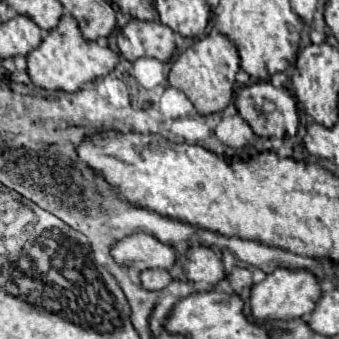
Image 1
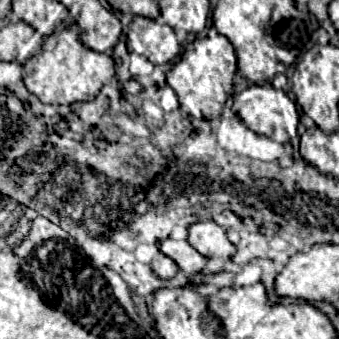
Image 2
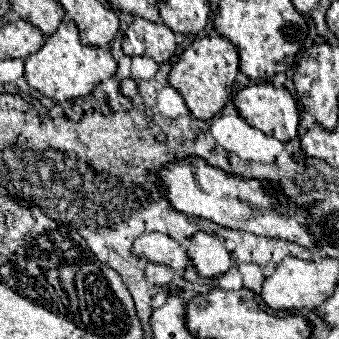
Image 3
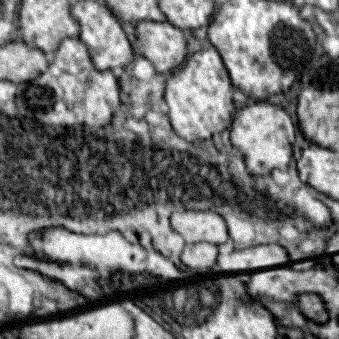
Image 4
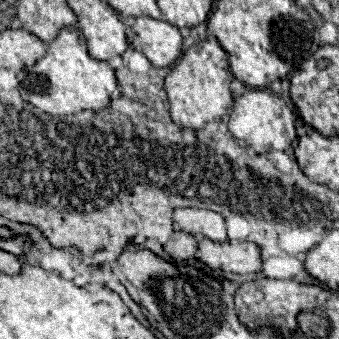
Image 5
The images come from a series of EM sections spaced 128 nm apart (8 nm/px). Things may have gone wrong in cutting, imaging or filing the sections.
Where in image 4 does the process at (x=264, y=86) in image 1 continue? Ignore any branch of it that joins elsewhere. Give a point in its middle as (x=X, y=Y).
(x=265, y=133)

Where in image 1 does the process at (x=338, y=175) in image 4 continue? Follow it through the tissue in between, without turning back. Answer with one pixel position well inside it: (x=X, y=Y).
(x=335, y=144)

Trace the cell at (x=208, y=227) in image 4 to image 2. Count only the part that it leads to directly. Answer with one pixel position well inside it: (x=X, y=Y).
(x=206, y=236)

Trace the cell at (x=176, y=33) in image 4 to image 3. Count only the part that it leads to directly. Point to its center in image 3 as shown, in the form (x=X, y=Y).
(x=146, y=38)

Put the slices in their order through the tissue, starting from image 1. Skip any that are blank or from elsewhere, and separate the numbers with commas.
1, 3, 2, 5, 4

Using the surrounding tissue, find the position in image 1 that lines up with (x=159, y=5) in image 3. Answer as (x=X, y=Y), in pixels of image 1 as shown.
(x=159, y=5)

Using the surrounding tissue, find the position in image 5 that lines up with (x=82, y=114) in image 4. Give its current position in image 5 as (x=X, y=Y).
(x=80, y=106)

